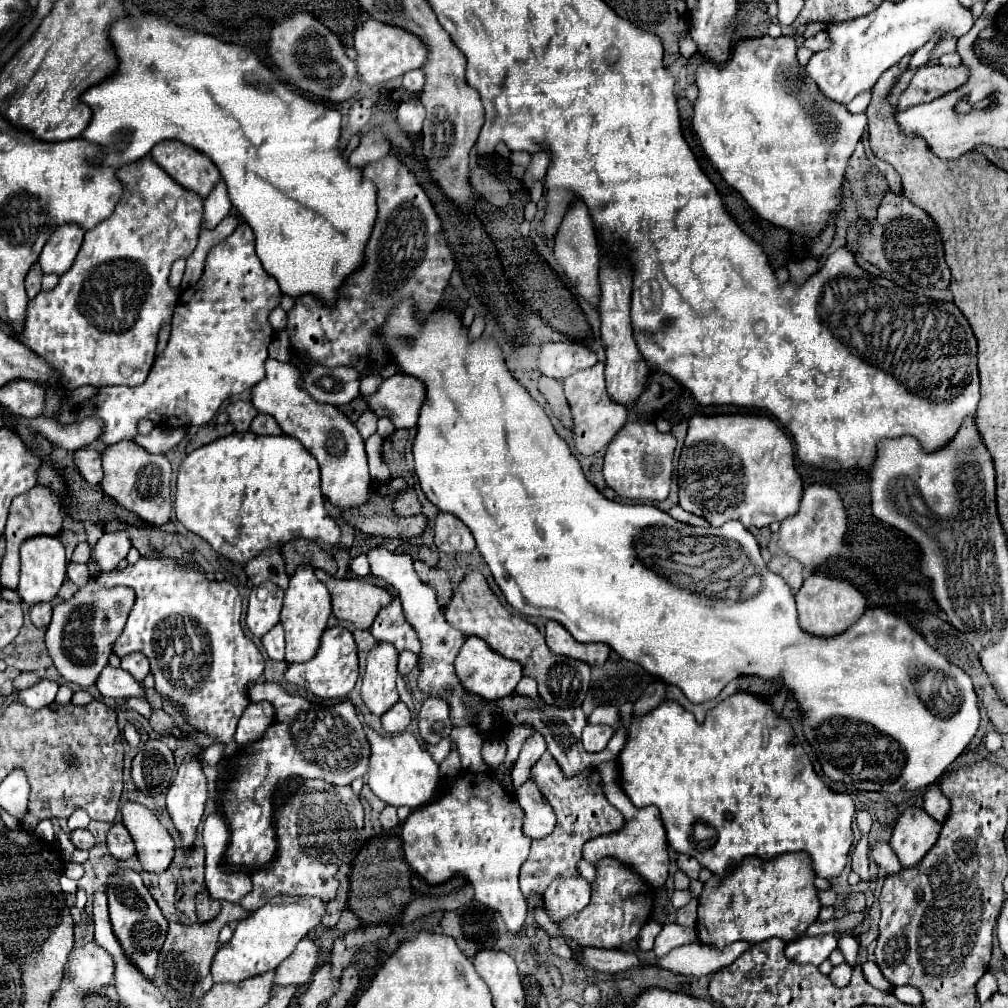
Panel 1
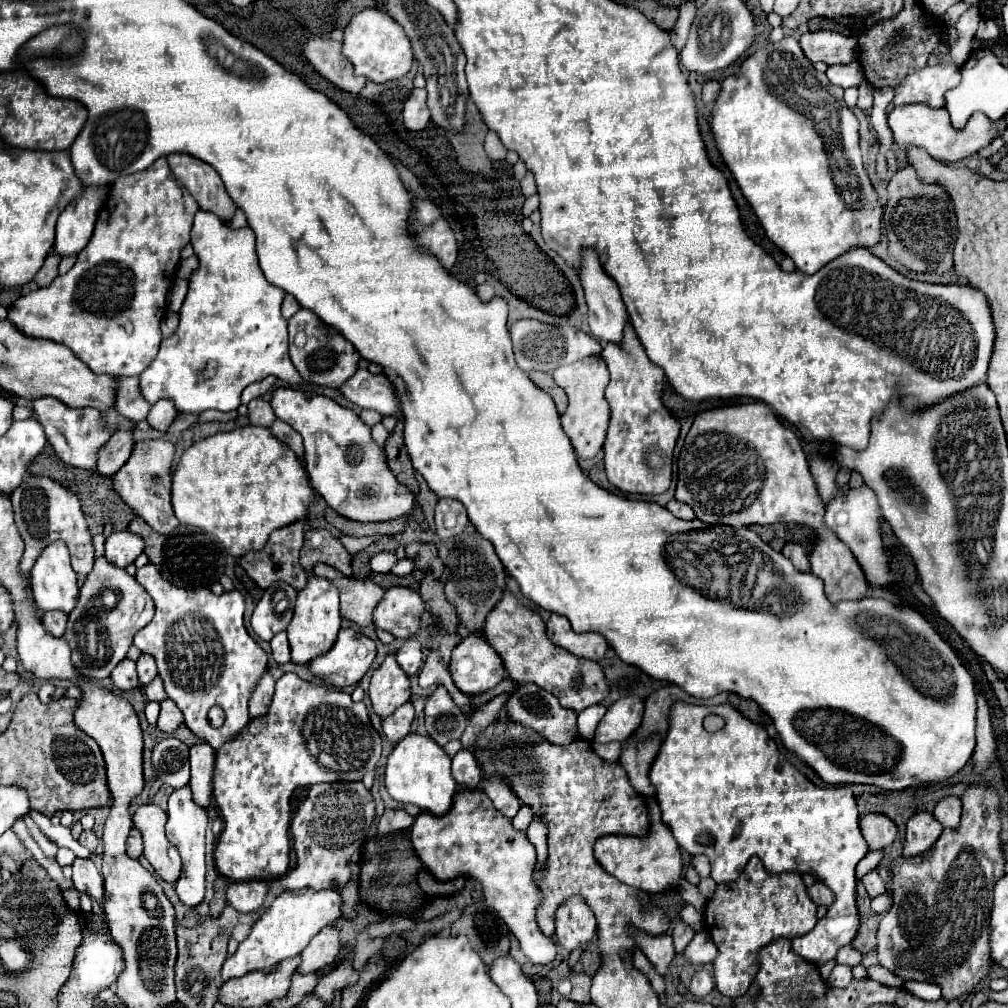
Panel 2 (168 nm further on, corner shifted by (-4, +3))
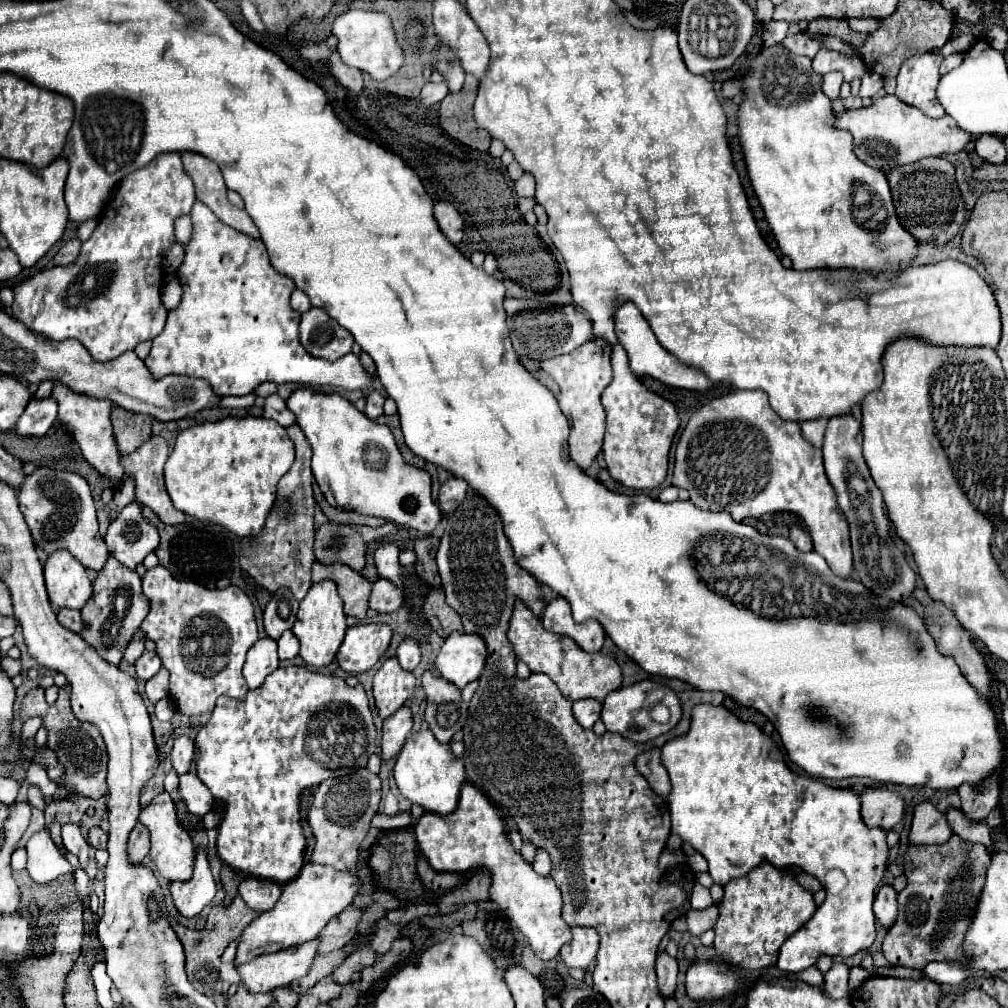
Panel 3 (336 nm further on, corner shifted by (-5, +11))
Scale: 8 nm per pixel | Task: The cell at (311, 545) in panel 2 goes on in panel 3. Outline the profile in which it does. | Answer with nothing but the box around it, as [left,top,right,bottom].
[313,524,365,572]

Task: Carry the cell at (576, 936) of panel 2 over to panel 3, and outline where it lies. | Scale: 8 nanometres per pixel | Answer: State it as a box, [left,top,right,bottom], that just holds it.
[561,926,599,968]

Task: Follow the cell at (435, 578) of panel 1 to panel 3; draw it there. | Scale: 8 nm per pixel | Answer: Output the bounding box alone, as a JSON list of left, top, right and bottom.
[423,588,463,638]

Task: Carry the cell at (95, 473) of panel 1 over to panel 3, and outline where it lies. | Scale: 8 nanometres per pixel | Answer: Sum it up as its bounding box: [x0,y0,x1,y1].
[111,406,153,456]

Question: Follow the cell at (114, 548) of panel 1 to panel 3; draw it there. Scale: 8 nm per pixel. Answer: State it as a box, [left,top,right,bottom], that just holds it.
[105,502,159,568]

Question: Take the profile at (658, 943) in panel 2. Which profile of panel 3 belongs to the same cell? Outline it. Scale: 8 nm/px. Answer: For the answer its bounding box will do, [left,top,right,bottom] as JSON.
[657,952,677,994]

